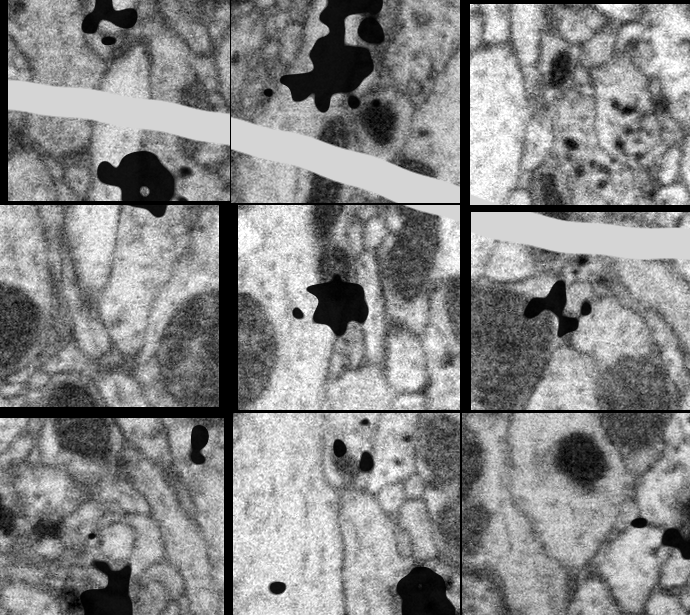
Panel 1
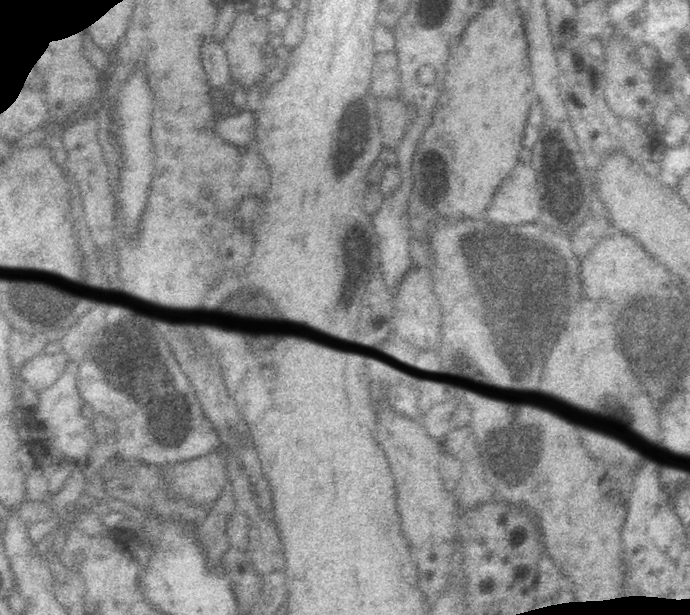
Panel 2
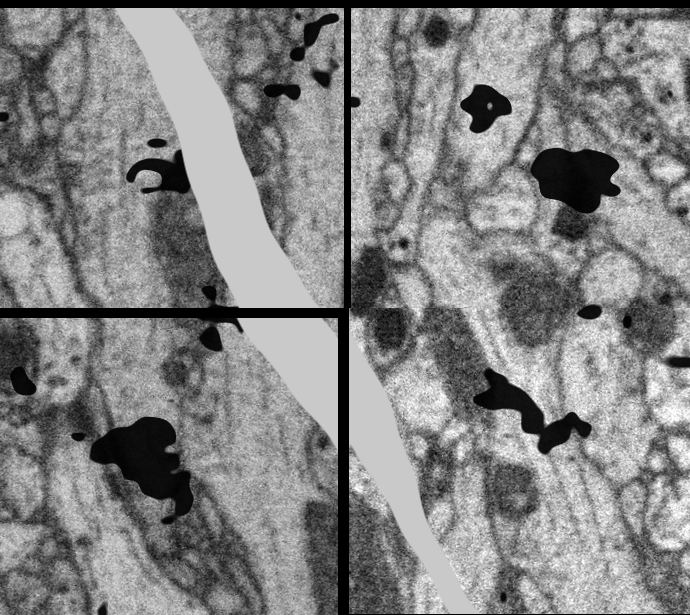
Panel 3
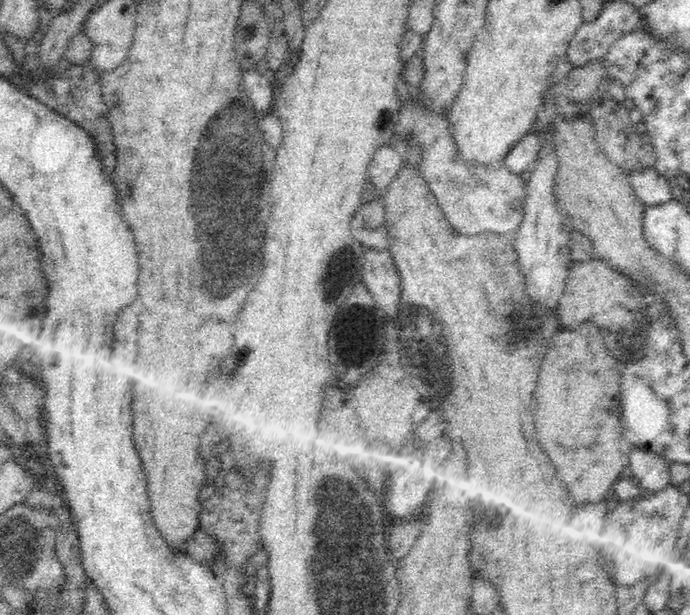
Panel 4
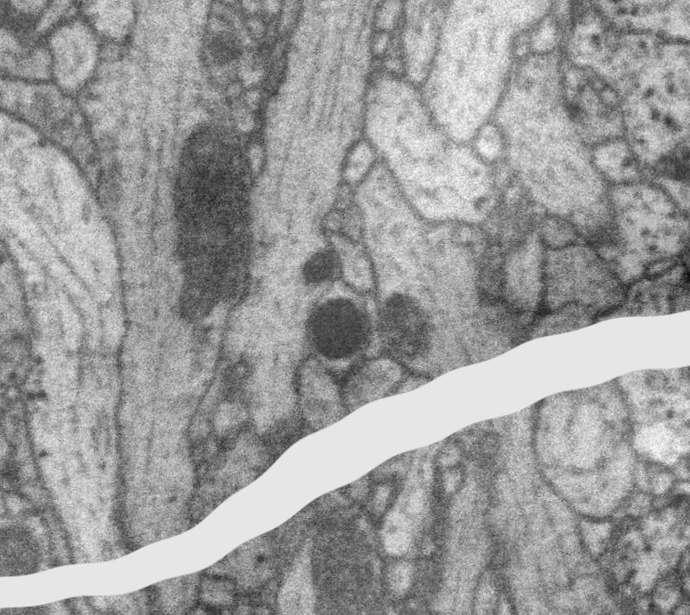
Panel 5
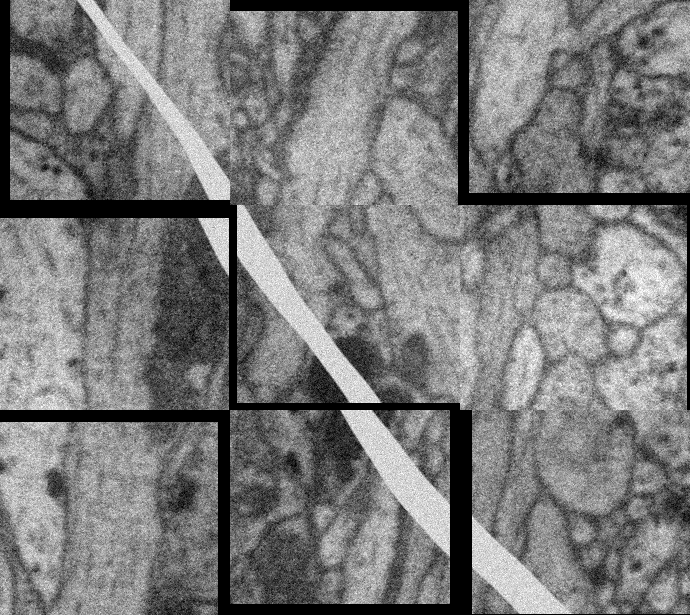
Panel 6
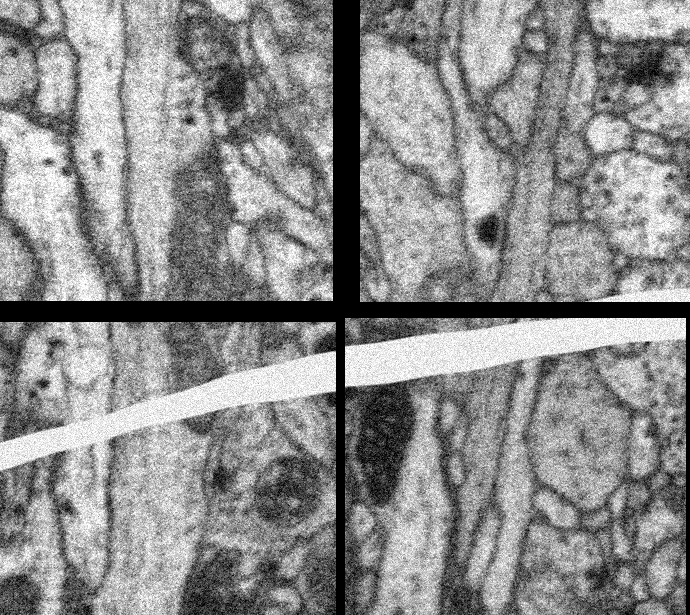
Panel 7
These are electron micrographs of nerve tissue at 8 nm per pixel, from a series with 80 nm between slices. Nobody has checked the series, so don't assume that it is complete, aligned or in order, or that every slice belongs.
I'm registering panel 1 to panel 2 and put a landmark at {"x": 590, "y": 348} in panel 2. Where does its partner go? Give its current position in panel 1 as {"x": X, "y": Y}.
{"x": 573, "y": 398}

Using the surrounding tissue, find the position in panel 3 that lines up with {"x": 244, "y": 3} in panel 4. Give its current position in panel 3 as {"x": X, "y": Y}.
{"x": 236, "y": 21}

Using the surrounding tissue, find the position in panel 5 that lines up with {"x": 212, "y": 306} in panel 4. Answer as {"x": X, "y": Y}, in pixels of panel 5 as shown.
{"x": 197, "y": 316}

